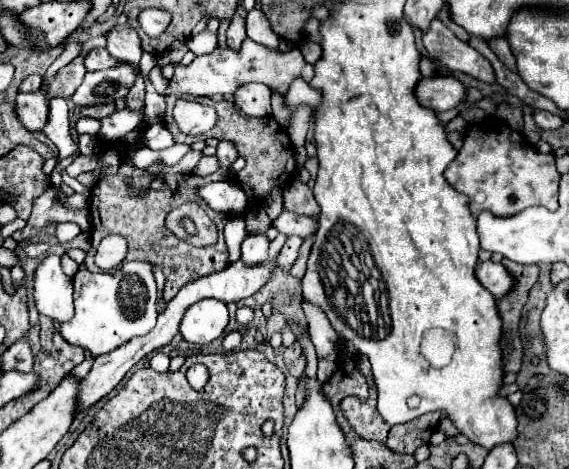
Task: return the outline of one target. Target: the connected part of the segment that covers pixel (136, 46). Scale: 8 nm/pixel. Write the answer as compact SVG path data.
M118 25L108 33L108 51L112 57L122 59L130 65L138 65L142 47L140 37L130 25Z

